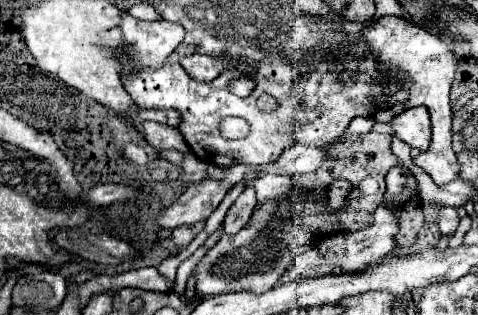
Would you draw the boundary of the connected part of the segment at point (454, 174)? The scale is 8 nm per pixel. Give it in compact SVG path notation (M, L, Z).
M383 16L373 24L367 24L361 34L365 42L379 52L379 68L393 70L395 78L405 78L409 88L409 104L427 106L431 112L433 124L433 138L427 152L419 154L413 162L423 168L439 188L445 188L449 182L461 178L459 162L451 148L451 104L449 92L457 70L457 58L451 52L449 42L443 42L437 34L427 32L425 28L417 26L411 20L403 20L397 16Z

